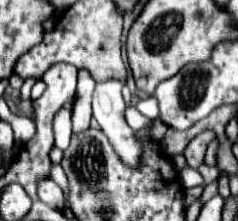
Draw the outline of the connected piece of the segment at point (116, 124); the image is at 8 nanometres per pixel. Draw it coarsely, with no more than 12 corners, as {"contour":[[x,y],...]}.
{"contour":[[97,83],[93,117],[125,163],[137,167],[141,141],[123,117],[123,83]]}

